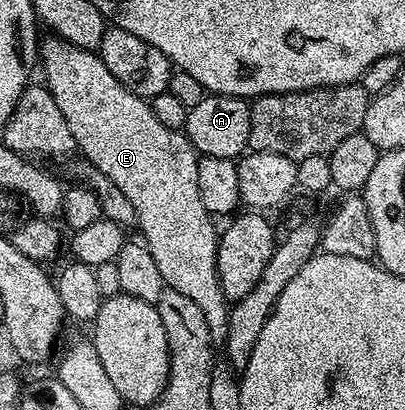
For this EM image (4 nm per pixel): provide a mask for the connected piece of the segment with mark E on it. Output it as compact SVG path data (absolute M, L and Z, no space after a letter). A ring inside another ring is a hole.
M47 36L40 45L40 66L46 89L56 99L56 107L68 122L72 130L72 139L77 152L85 160L91 161L100 172L108 175L124 195L132 202L132 211L136 211L137 228L142 228L141 240L152 251L152 259L160 267L160 275L164 275L167 289L180 291L180 295L192 299L196 307L204 314L204 323L208 323L210 339L215 343L226 340L229 327L231 302L227 301L220 287L218 278L218 238L219 230L214 230L212 215L204 207L200 199L200 183L196 183L198 158L200 156L194 145L186 138L182 129L164 127L154 114L153 104L147 98L136 95L124 87L104 67L97 52L93 49L81 49L72 43L63 41L61 37Z

